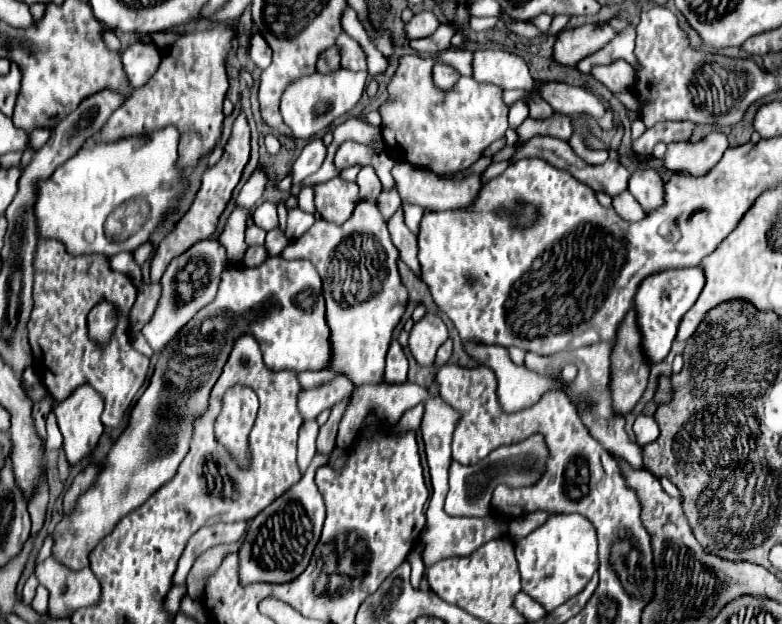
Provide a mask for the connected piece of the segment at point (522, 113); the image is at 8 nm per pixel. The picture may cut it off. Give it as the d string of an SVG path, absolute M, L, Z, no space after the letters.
M518 99L514 105L510 105L508 121L510 121L512 129L516 129L526 117L528 117L528 101L526 99Z

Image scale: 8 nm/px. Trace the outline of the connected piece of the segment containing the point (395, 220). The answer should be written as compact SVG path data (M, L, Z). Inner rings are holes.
M402 209L396 211L396 215L388 221L388 229L392 235L392 243L400 251L400 259L416 273L420 275L420 263L416 259L418 247L416 247L416 235L410 233L410 229L404 225L404 213Z

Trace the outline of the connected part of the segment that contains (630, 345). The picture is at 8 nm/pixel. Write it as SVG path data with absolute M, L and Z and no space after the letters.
M634 309L626 315L626 321L622 321L620 329L618 329L618 339L616 345L612 349L610 355L610 391L612 391L612 407L618 415L626 415L632 411L632 407L640 401L644 389L646 389L646 381L648 381L648 373L650 373L650 365L644 359L642 351L640 351L640 337L638 337L638 327L634 325Z

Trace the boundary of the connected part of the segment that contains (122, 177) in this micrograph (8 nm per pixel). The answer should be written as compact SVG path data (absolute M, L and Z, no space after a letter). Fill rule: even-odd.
M162 129L146 137L128 137L122 143L94 145L86 143L72 159L60 165L48 179L38 181L38 199L34 215L40 237L64 241L68 253L106 253L136 251L150 239L154 227L176 207L176 197L186 189L186 177L176 167L178 131ZM144 197L150 203L150 217L126 241L110 241L104 237L104 221L126 199Z

